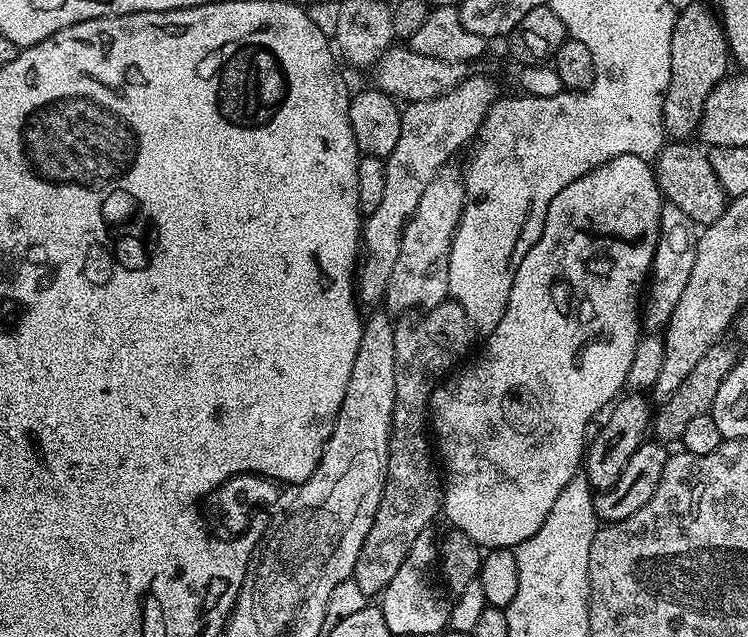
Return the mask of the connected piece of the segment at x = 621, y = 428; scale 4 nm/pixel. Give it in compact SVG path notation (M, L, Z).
M626 394L611 405L610 411L603 417L604 425L595 429L594 435L586 444L582 472L588 477L589 488L603 490L618 482L622 470L626 470L626 462L634 458L634 450L645 443L647 436L644 435L649 435L653 415L653 405L644 394Z

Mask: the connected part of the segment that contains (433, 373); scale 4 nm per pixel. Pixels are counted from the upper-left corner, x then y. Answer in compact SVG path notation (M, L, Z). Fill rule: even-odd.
M445 302L436 308L429 308L421 316L424 317L413 324L399 325L394 338L396 403L403 410L397 410L392 416L388 481L384 484L384 497L378 514L374 514L374 526L370 526L366 542L362 542L358 562L351 574L351 579L355 580L358 590L362 590L365 598L379 597L390 578L398 574L398 566L406 562L406 554L410 554L410 546L414 546L414 538L429 531L431 524L428 523L442 512L442 476L434 456L432 461L432 456L428 453L430 436L426 431L425 413L423 416L420 411L429 407L433 388L467 354L474 329L468 323L462 306L455 302Z

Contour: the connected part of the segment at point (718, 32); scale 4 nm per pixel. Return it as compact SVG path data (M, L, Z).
M688 4L679 9L674 34L670 38L670 82L664 95L664 131L673 141L684 142L697 135L710 90L729 75L730 53L724 26L717 13L704 4Z

